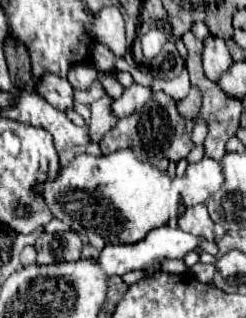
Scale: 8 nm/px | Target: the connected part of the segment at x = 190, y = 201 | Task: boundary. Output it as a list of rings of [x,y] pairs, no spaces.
[[[119,150],[107,156],[77,156],[67,168],[61,168],[55,182],[39,184],[37,192],[45,198],[53,216],[65,222],[73,232],[103,250],[113,242],[141,242],[149,230],[165,226],[179,214],[179,206],[191,208],[205,204],[223,184],[219,162],[203,158],[189,164],[183,176],[169,176],[167,170],[139,160],[133,150]]]

